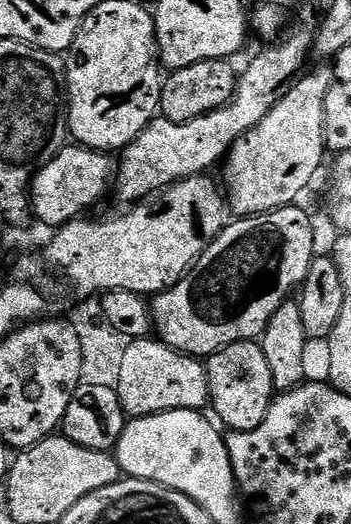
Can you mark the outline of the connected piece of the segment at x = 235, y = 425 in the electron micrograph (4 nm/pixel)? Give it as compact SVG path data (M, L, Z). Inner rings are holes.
M257 342L233 343L223 351L209 356L204 363L210 382L210 403L214 411L227 423L230 431L251 431L264 421L274 398L272 369L268 369L268 357L264 357Z

